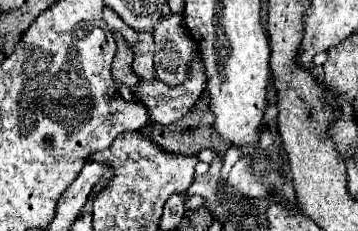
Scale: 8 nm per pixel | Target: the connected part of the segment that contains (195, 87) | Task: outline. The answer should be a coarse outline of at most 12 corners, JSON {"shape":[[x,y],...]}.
{"shape":[[200,53],[190,61],[184,83],[140,81],[134,101],[150,121],[170,125],[182,119],[206,85]]}

